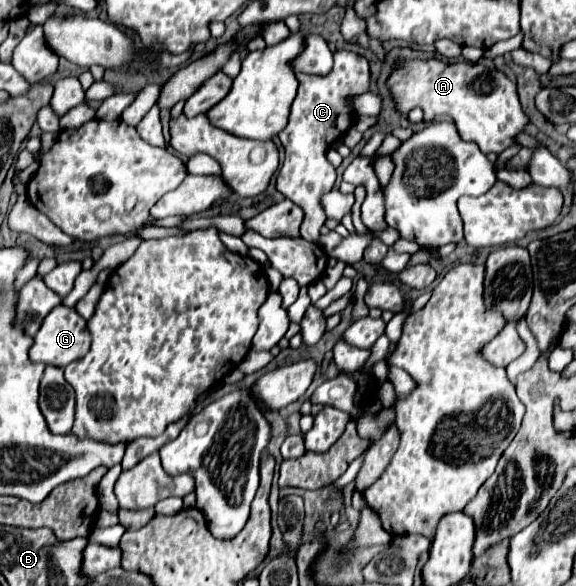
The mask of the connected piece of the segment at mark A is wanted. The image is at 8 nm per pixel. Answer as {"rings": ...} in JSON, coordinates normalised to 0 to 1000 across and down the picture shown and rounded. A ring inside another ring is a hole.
{"rings":[[[757,97],[701,101],[684,111],[677,131],[670,135],[670,148],[694,196],[729,183],[736,189],[740,210],[764,200],[781,200],[792,210],[802,237],[826,241],[844,265],[854,258],[872,261],[892,244],[892,234],[913,213],[913,196],[906,193],[899,172],[896,142],[889,142],[872,121],[854,121],[833,108],[774,108]]]}

